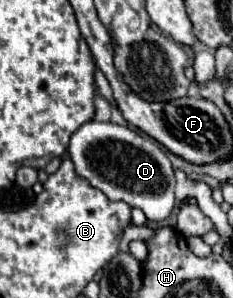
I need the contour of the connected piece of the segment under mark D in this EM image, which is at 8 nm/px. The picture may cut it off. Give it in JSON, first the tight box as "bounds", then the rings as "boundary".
{"bounds":[68,121,176,223],"boundary":[[[88,121],[70,137],[68,155],[74,161],[78,175],[88,179],[92,187],[106,193],[112,201],[140,207],[148,217],[148,223],[164,223],[172,213],[176,185],[174,169],[166,153],[152,139],[110,121]]]}

